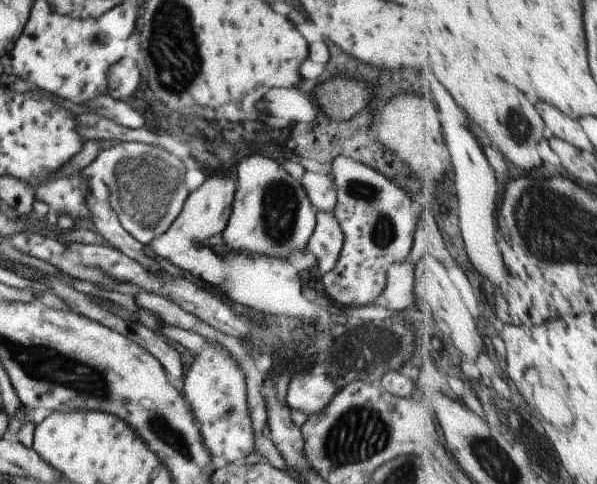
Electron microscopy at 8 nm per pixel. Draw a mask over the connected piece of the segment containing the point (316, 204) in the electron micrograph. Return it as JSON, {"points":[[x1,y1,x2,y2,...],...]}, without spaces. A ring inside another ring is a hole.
{"points":[[304,171,301,184,310,203,317,211,333,213,337,203,337,191,332,176,314,173,314,171]]}

